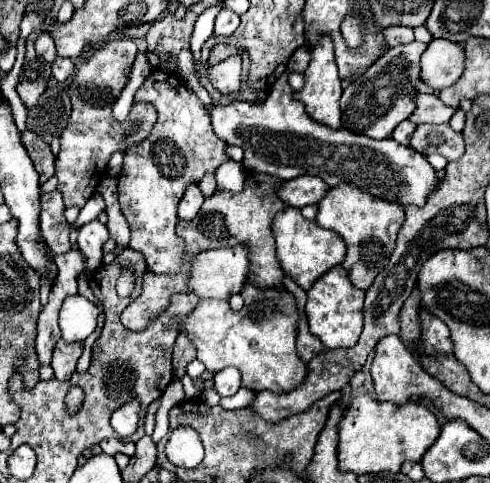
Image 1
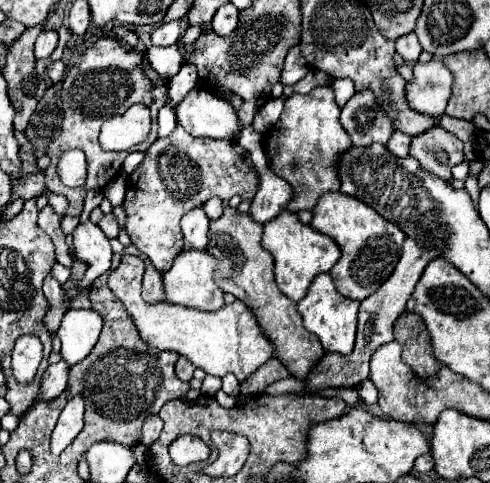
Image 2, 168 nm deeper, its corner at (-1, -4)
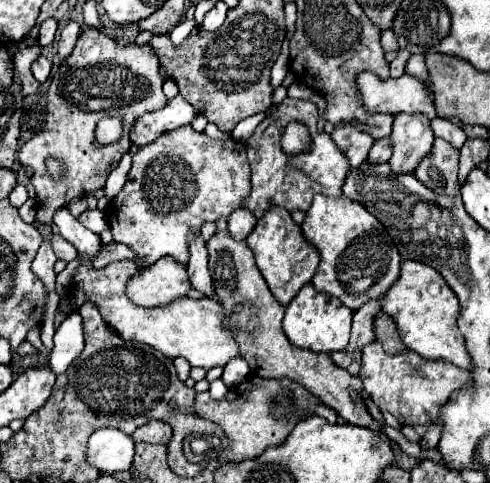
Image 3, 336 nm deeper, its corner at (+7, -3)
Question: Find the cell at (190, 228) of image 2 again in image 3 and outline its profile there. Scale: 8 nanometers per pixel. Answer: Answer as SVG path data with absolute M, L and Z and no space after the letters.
M200 235L192 237L190 243L190 263L188 263L188 279L196 291L200 291L204 297L214 297L212 289L212 277L208 271L208 251Z

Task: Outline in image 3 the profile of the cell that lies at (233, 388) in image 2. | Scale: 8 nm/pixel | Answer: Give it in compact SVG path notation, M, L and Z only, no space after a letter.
M236 357L236 359L230 359L230 361L226 363L222 379L224 379L226 387L234 387L236 383L242 383L242 381L246 379L246 375L248 375L248 373L250 373L250 367L248 367L246 359Z

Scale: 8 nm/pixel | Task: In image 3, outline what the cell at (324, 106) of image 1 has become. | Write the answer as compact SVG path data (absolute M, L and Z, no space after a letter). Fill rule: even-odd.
M286 97L278 109L268 115L264 121L258 123L254 135L248 139L248 161L252 167L252 191L248 199L244 199L244 209L252 211L256 217L264 215L264 211L272 205L280 205L288 211L306 211L312 205L314 195L322 193L328 197L342 197L342 185L348 177L350 163L346 155L334 145L332 137L328 133L318 131L318 109L316 103L306 103L298 99ZM290 121L302 121L308 125L312 135L312 149L308 153L300 155L284 155L280 149L280 135L284 131L284 125Z

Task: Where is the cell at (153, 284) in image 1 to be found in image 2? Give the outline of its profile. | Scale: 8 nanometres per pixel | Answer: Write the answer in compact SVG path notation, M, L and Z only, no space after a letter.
M224 206L224 214L218 220L210 220L210 242L206 250L220 262L220 288L252 308L252 312L258 316L258 324L276 344L278 358L286 364L294 378L302 380L324 356L324 348L318 338L304 328L296 302L280 292L274 280L274 258L260 244L262 230L264 226L256 224L248 212L240 214L232 206Z

